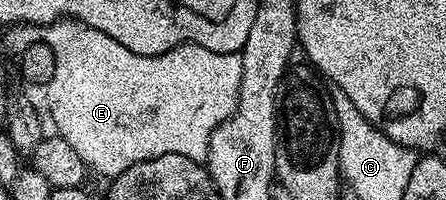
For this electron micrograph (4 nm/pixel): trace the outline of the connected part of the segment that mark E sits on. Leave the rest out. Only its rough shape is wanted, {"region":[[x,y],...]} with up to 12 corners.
{"region":[[73,18],[42,31],[51,122],[114,180],[206,163],[239,54],[129,52]]}

